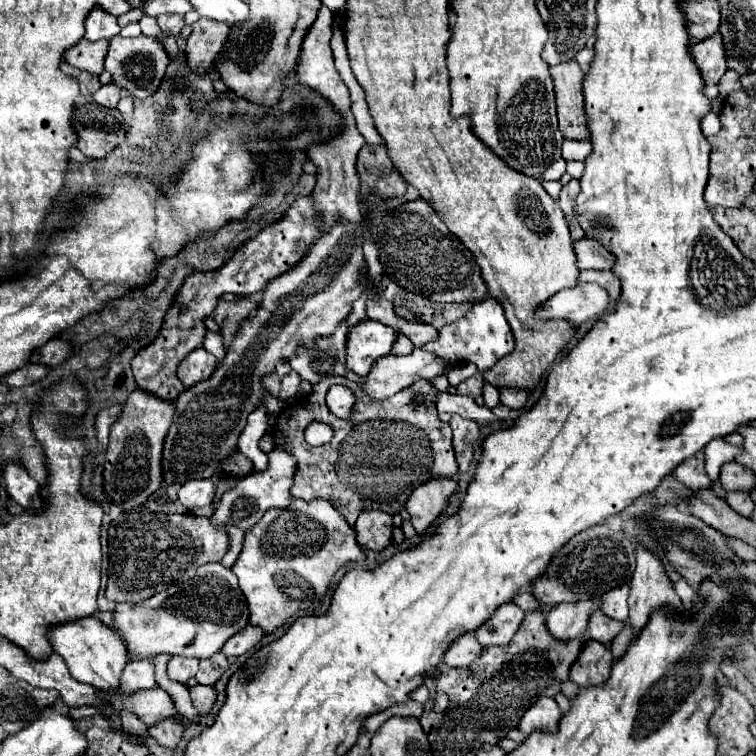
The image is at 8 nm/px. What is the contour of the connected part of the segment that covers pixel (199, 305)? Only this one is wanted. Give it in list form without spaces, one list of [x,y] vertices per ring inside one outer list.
[[[298,197],[296,203],[288,209],[288,213],[278,223],[268,225],[266,229],[260,231],[258,237],[242,245],[224,267],[214,271],[214,275],[210,273],[190,275],[184,281],[184,287],[180,289],[180,293],[176,295],[176,301],[172,303],[170,311],[166,313],[164,327],[154,339],[154,343],[138,351],[136,357],[132,359],[132,373],[136,377],[138,389],[158,399],[176,403],[176,399],[184,391],[184,385],[176,377],[176,369],[190,351],[194,351],[196,347],[202,347],[204,335],[206,335],[204,319],[214,311],[216,299],[224,293],[250,295],[250,293],[262,291],[270,281],[274,281],[276,277],[296,267],[318,237],[318,231],[314,225],[316,225],[316,213],[312,211],[312,199]]]

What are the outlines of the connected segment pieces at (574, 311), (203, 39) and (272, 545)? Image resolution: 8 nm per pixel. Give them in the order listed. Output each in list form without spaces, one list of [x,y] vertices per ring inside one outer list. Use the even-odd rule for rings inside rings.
[[[580,283],[572,289],[558,291],[544,307],[538,317],[542,319],[566,319],[576,325],[592,319],[608,307],[608,291],[598,283]]]
[[[200,18],[191,25],[192,33],[186,41],[186,57],[190,69],[196,73],[214,71],[216,55],[220,55],[229,27],[224,22]]]
[[[292,499],[292,505],[288,509],[270,509],[254,527],[250,527],[244,535],[242,551],[232,565],[234,575],[238,577],[240,589],[246,597],[248,609],[250,609],[250,623],[260,627],[266,635],[280,629],[288,619],[296,619],[306,615],[312,615],[316,611],[316,605],[324,601],[328,595],[328,587],[336,575],[336,571],[346,565],[348,561],[364,563],[366,555],[356,543],[356,531],[342,519],[334,507],[324,499],[304,501],[304,499]],[[306,549],[312,549],[314,555],[304,555]]]

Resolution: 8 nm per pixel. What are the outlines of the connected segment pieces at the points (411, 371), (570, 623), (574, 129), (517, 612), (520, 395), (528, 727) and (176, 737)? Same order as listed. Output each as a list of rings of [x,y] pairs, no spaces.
[[[414,347],[408,355],[388,353],[376,359],[360,387],[372,399],[388,399],[418,379],[432,379],[448,373],[450,369],[452,367],[448,367],[448,363],[440,365],[436,355],[428,355],[428,351]]]
[[[588,599],[584,603],[562,603],[550,609],[546,625],[558,639],[572,639],[586,631],[590,615],[600,609],[600,599]]]
[[[568,61],[556,67],[550,67],[550,75],[556,91],[558,105],[558,121],[560,131],[566,139],[590,139],[588,117],[584,111],[584,95],[582,81],[584,73],[576,61]]]
[[[514,603],[500,605],[494,615],[482,623],[474,635],[482,645],[508,645],[510,639],[516,635],[520,623],[524,619],[524,611]]]
[[[500,387],[500,403],[510,409],[522,409],[526,405],[528,393],[524,389],[508,389]]]
[[[540,699],[526,711],[520,721],[520,731],[528,737],[534,731],[556,731],[562,713],[554,699]]]
[[[164,719],[164,723],[160,723],[156,727],[150,727],[148,733],[156,743],[160,743],[168,749],[176,749],[176,745],[182,739],[184,725],[180,721],[174,721],[174,719]]]

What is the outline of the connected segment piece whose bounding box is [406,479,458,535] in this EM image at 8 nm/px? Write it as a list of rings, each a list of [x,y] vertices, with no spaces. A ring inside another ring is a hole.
[[[436,479],[426,485],[420,485],[412,491],[406,509],[412,517],[412,525],[420,535],[426,535],[428,527],[440,517],[440,513],[450,503],[450,497],[456,493],[458,483],[452,479]]]

